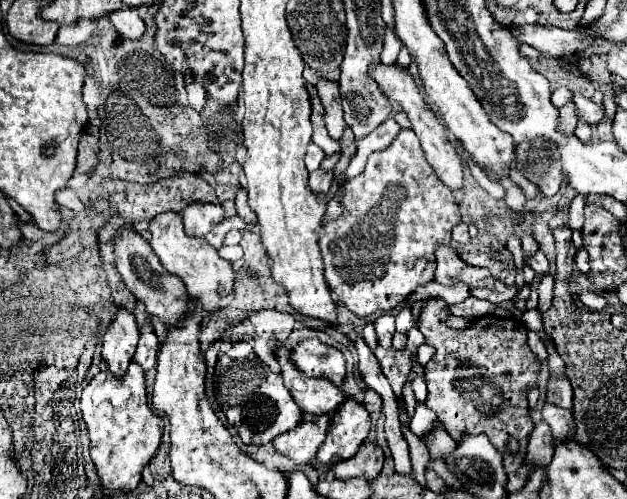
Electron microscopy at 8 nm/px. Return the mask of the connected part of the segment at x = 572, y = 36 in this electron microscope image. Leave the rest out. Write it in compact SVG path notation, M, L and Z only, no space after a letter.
M525 25L525 27L513 27L511 31L513 31L513 37L517 41L535 47L537 51L545 53L547 57L571 55L573 51L591 47L591 39L587 39L585 35L579 35L575 29L565 31L565 29L559 29L559 27Z

